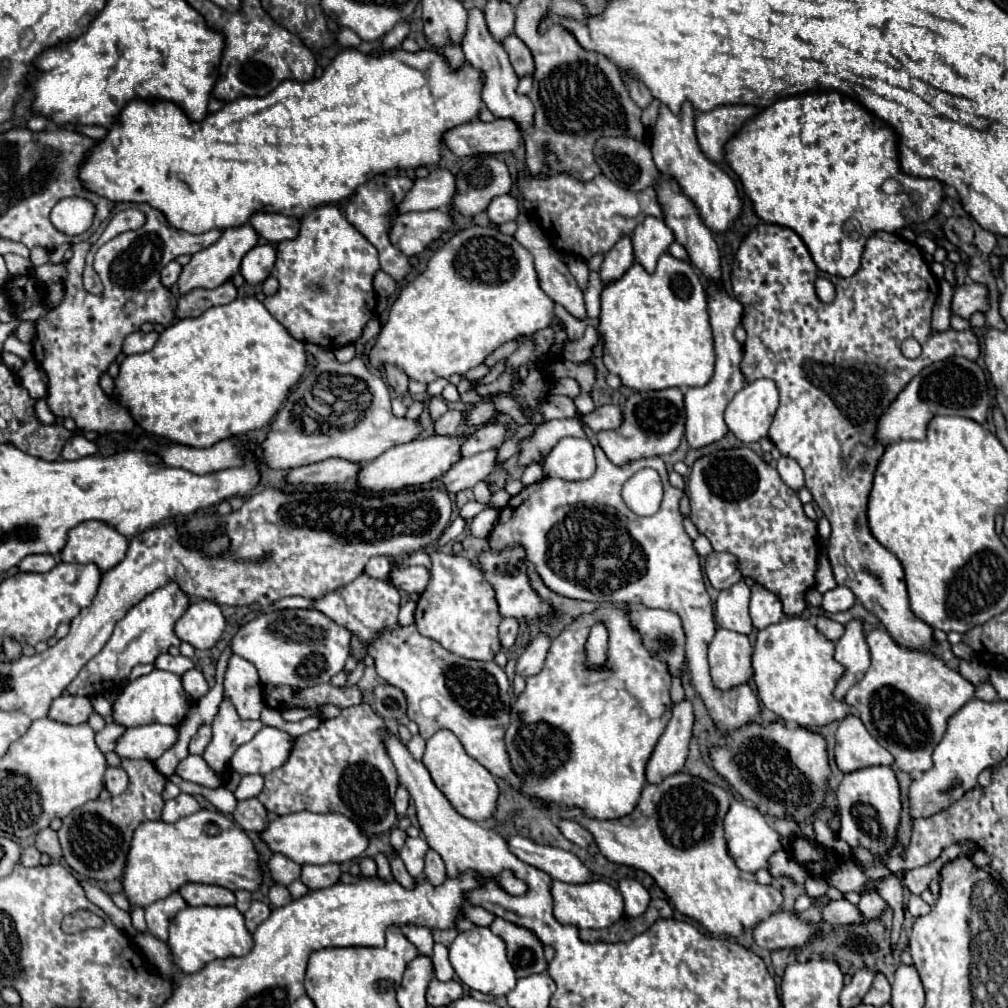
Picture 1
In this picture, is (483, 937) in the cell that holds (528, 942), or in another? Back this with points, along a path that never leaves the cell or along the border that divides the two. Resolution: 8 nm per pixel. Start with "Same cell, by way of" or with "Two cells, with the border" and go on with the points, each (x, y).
Two cells, with the border (490, 927), (490, 929), (498, 937), (501, 937), (505, 941), (509, 962), (511, 962), (511, 964), (513, 965), (513, 968), (515, 969), (518, 978)

